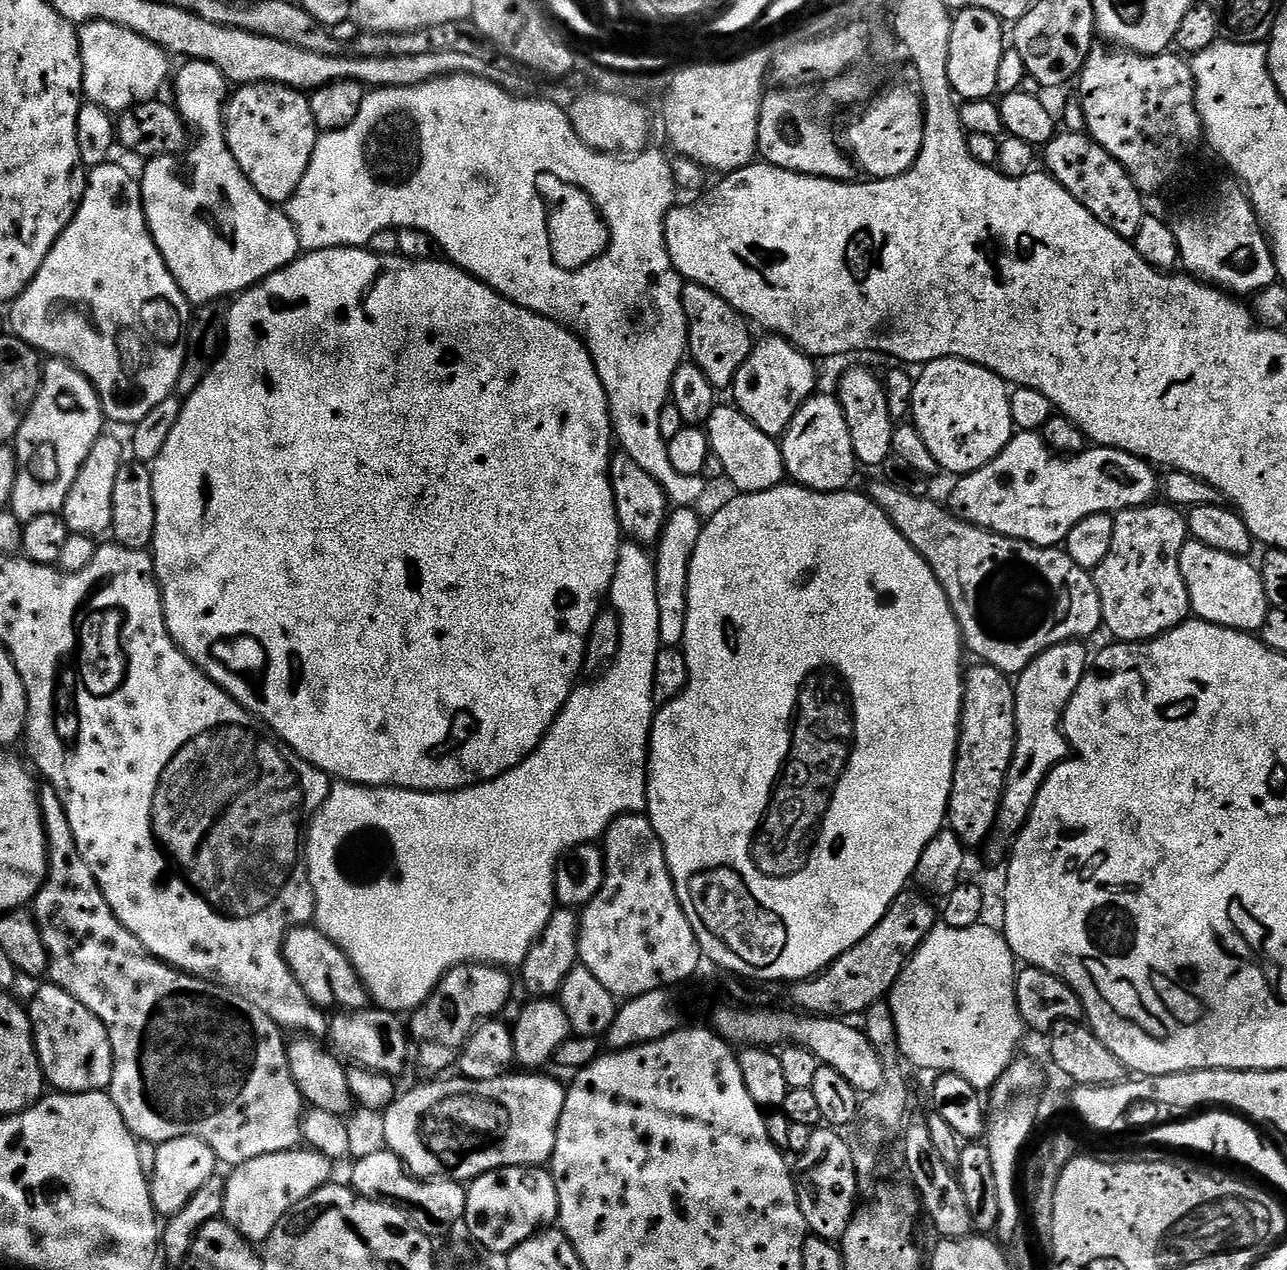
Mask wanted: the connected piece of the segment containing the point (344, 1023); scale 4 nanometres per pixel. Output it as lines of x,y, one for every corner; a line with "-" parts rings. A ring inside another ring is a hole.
379,1006
340,1010
331,1017
330,1040
336,1043
335,1051
341,1057
349,1056
353,1065
369,1068
375,1072
384,1072
396,1078
403,1070
408,1056
410,1060
410,1036
406,1031
405,1021
403,1024
400,1020
403,1019
397,1013
385,1012

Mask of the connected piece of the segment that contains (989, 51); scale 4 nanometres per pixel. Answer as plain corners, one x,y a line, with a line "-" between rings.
962,8
955,13
950,34
950,54
948,55
948,77
952,91
961,101
986,100
997,95
998,62
1006,47
1005,25
990,10

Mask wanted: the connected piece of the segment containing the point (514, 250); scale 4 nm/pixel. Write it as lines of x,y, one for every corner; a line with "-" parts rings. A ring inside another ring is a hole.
442,76
438,80
431,80
413,88
377,88
369,91
354,122
333,132
317,135
310,166
306,166
306,174
302,174
298,190
294,190
294,194
286,202
286,211
298,234
300,247
304,252
317,252
327,248
363,248
370,242
370,238
374,238
374,234
378,234
378,230
383,228
413,228
430,234
430,238
434,238
434,242
440,247
441,253
457,268
470,273
484,284
489,284
494,291
514,301
518,306
558,322
584,341
598,370
598,378
608,395
608,410
619,447
630,458
634,458
634,462
642,466
642,470
646,470
650,478
659,482
665,496
673,505
699,505
699,500
704,496
705,485
694,482
693,477
683,476
678,474
678,470
674,470
674,462
670,462
668,441
662,438
662,429
658,426
658,414
662,414
664,405
669,403
674,374
689,355
688,319
684,313
682,299
684,284
680,273
672,267
672,259
666,246
664,223
677,203
676,185
690,192
701,187
702,190
705,187
705,169
684,157
675,157
671,164
662,153
652,152
653,150
637,152
627,158
596,152
593,148
587,148
582,138
578,138
563,107
559,108
548,100
520,99
524,98
473,76
-
415,156
417,164
409,166
407,176
404,167
407,166
408,160
414,159

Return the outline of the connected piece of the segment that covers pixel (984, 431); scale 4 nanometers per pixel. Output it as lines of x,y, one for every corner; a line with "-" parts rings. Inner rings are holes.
942,358
923,365
915,377
911,423
934,454
937,465
957,477
986,466
1012,440
1009,385
998,374
968,360

